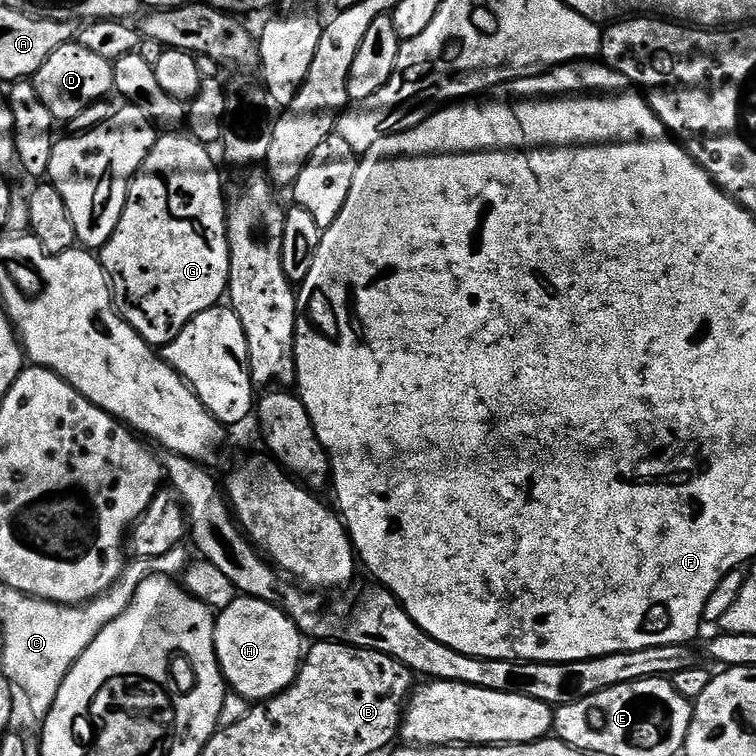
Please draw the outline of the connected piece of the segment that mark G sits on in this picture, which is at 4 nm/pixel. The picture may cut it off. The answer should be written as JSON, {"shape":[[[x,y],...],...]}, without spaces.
{"shape":[[[157,135],[156,145],[150,150],[146,162],[142,162],[140,171],[128,186],[126,206],[122,210],[122,218],[118,218],[118,226],[114,234],[99,249],[98,259],[104,273],[112,281],[114,303],[121,316],[129,326],[136,331],[146,343],[153,346],[163,346],[178,338],[178,334],[194,317],[202,314],[207,308],[215,308],[225,299],[228,291],[228,275],[230,274],[230,250],[228,249],[228,218],[226,215],[226,196],[224,200],[224,184],[220,181],[220,172],[212,161],[207,147],[192,139],[191,135],[164,136]]]}

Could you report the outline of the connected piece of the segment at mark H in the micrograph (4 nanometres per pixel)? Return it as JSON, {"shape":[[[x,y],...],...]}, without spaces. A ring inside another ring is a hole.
{"shape":[[[237,595],[230,606],[219,609],[214,630],[216,657],[225,685],[249,702],[279,696],[295,682],[306,655],[305,633],[279,604],[253,596]]]}

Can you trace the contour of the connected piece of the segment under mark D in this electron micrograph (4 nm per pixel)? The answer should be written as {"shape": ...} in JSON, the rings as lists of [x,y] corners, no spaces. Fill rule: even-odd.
{"shape":[[[79,42],[63,44],[42,62],[42,66],[36,71],[34,83],[38,90],[38,98],[42,98],[42,106],[50,110],[50,114],[58,122],[70,122],[82,114],[92,104],[105,99],[113,91],[112,73],[113,61],[101,58],[86,50]]]}

